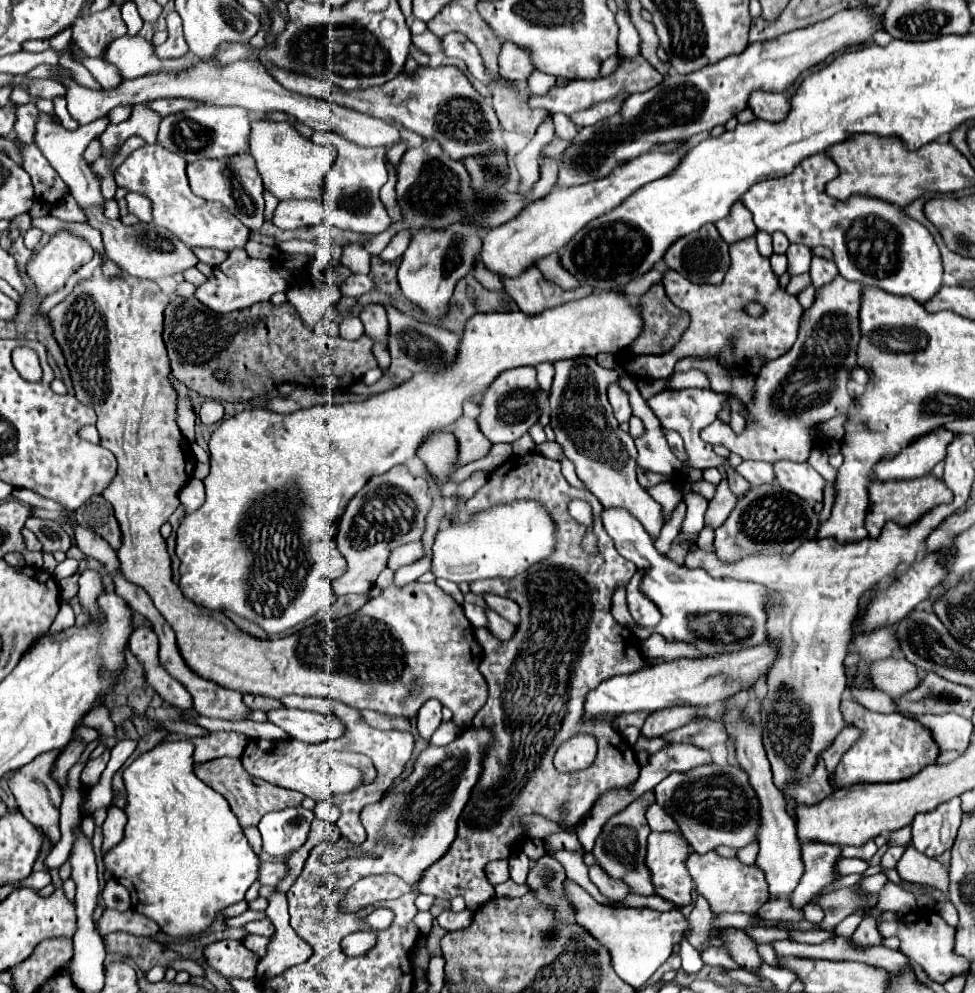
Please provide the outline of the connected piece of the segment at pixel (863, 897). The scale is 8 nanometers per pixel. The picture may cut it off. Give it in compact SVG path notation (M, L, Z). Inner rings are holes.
M848 886L836 892L826 894L824 898L812 900L814 904L820 904L820 908L826 912L824 920L820 922L822 930L834 930L838 922L842 922L846 916L854 914L856 910L862 910L866 906L876 906L878 896L876 894L862 894L856 886Z

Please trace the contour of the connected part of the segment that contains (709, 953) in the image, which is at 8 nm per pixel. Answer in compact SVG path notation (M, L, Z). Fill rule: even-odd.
M710 948L700 952L700 958L704 964L708 966L726 966L730 970L736 970L736 964L730 960L730 956L726 954L726 950L718 950L718 948Z

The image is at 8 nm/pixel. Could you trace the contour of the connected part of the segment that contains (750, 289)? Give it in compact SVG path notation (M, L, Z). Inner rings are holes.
M754 236L744 238L740 242L730 244L730 268L724 276L722 284L692 284L676 270L668 270L664 274L664 288L668 298L680 310L690 310L690 326L682 334L680 342L666 354L650 354L650 356L628 356L622 360L622 366L634 378L668 378L674 370L674 364L686 356L694 358L714 358L724 366L746 366L752 358L760 358L770 362L782 354L786 354L796 342L798 322L804 312L798 298L788 294L774 274L770 260L764 258L758 248ZM756 302L764 308L760 316L750 316L746 306Z

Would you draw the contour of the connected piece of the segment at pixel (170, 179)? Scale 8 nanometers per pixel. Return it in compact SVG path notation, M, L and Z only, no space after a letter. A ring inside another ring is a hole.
M146 144L134 150L126 158L126 162L116 170L116 184L128 188L130 192L148 196L154 206L152 222L168 228L188 248L206 246L206 248L218 248L224 252L230 248L242 248L248 240L250 230L236 216L232 216L230 210L222 206L220 202L208 202L196 196L188 186L186 166L184 158L172 154L170 150L164 150L160 144L154 144L154 146Z

